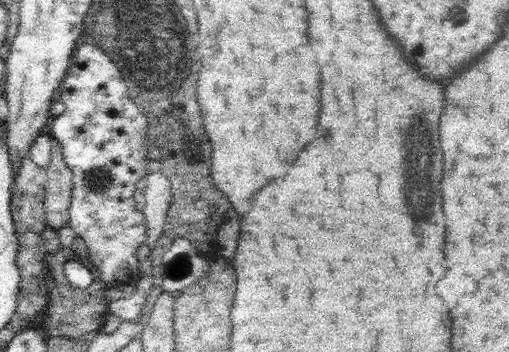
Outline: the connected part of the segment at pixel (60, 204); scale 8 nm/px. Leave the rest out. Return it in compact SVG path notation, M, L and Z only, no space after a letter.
M52 137L50 164L46 167L45 215L47 223L59 231L69 223L71 204L72 170L64 162L61 142Z

